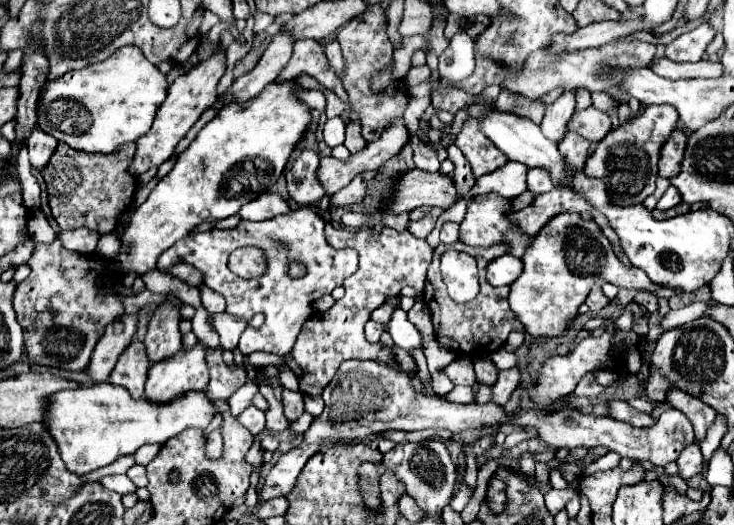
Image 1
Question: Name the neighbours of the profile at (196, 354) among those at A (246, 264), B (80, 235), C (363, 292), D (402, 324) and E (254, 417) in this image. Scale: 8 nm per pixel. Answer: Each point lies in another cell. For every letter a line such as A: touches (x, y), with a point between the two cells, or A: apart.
A: apart
B: apart
C: apart
D: apart
E: apart

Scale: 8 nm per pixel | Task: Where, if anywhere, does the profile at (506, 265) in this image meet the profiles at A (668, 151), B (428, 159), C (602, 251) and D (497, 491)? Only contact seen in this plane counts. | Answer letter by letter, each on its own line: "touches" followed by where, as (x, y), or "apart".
A: apart
B: apart
C: touches (520, 273)
D: apart

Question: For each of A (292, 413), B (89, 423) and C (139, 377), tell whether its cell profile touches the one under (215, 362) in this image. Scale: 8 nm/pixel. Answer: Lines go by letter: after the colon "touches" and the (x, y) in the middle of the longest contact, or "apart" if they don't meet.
A: apart
B: touches (209, 395)
C: apart

